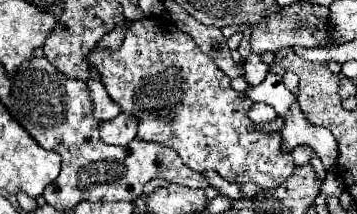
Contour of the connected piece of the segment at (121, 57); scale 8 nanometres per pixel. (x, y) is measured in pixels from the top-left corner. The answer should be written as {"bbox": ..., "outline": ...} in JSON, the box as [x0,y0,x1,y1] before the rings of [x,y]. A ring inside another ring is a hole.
{"bbox":[87,16,293,198],"outline":[[[159,16],[141,18],[129,26],[119,50],[111,52],[107,48],[93,48],[87,62],[89,68],[99,74],[99,80],[103,82],[111,100],[121,104],[123,112],[137,116],[137,136],[147,142],[173,148],[183,164],[187,164],[191,170],[215,170],[225,180],[239,184],[241,192],[249,198],[263,188],[277,188],[293,172],[293,156],[279,150],[281,134],[259,134],[251,130],[253,122],[249,120],[247,110],[253,106],[253,102],[241,92],[235,92],[229,86],[229,76],[207,54],[201,52],[189,34],[179,30],[171,20]]]}

